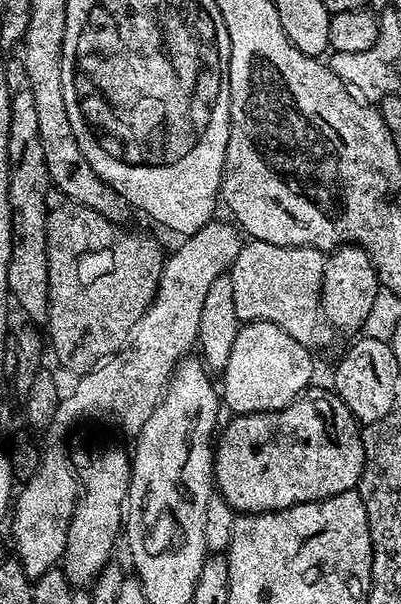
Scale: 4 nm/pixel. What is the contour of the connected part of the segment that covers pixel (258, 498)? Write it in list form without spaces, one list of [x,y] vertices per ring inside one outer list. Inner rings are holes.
[[[309,386],[303,395],[299,395],[293,403],[286,405],[281,411],[232,415],[225,427],[223,424],[222,430],[214,443],[214,487],[219,496],[232,507],[234,512],[246,515],[260,515],[264,511],[281,511],[299,503],[313,503],[319,499],[329,499],[338,493],[353,490],[359,484],[364,472],[364,440],[361,428],[358,426],[356,418],[350,413],[350,409],[335,393],[331,390],[323,391],[322,388],[316,386]]]

